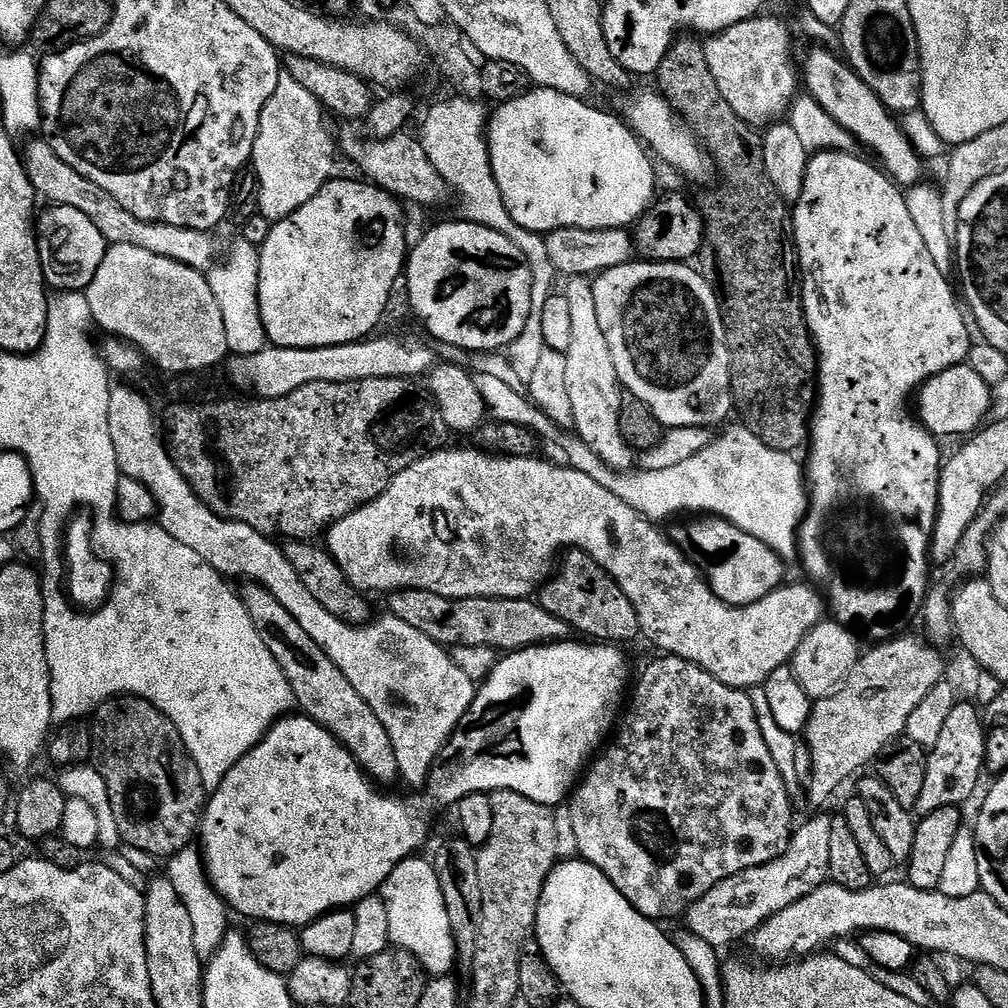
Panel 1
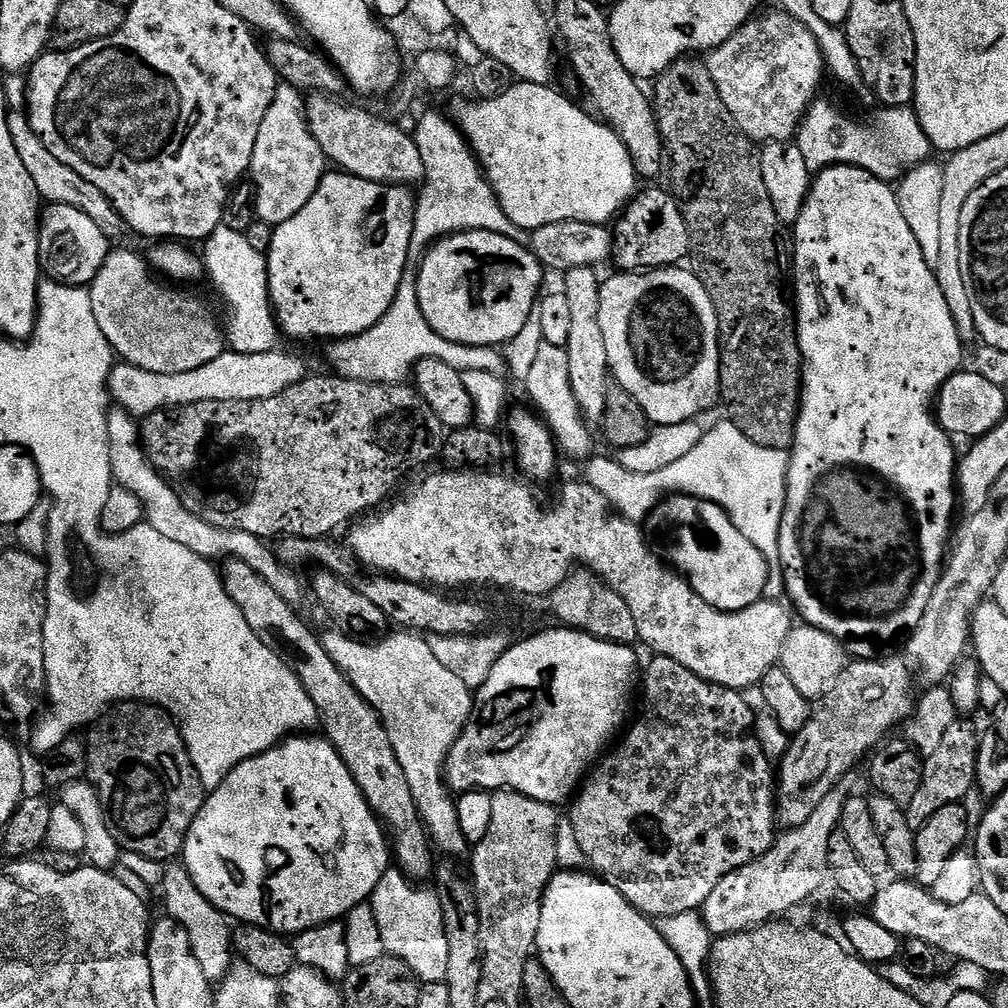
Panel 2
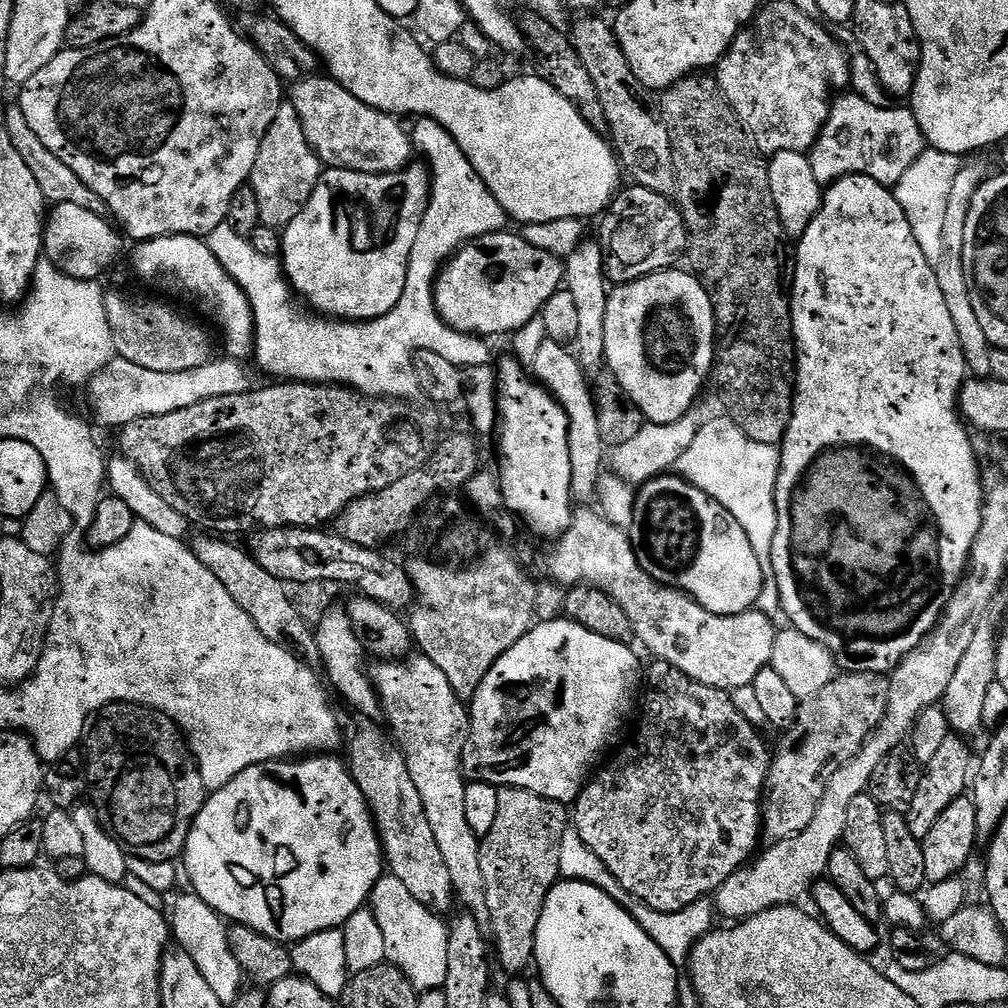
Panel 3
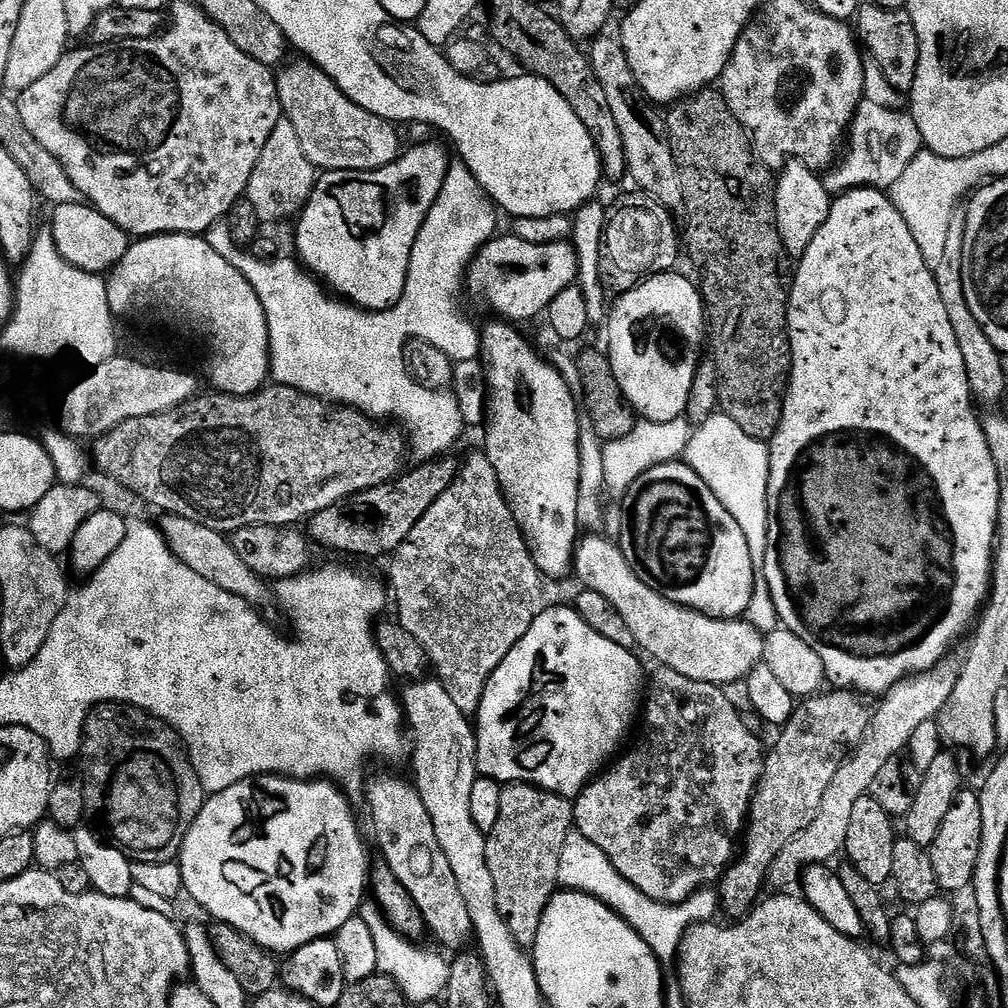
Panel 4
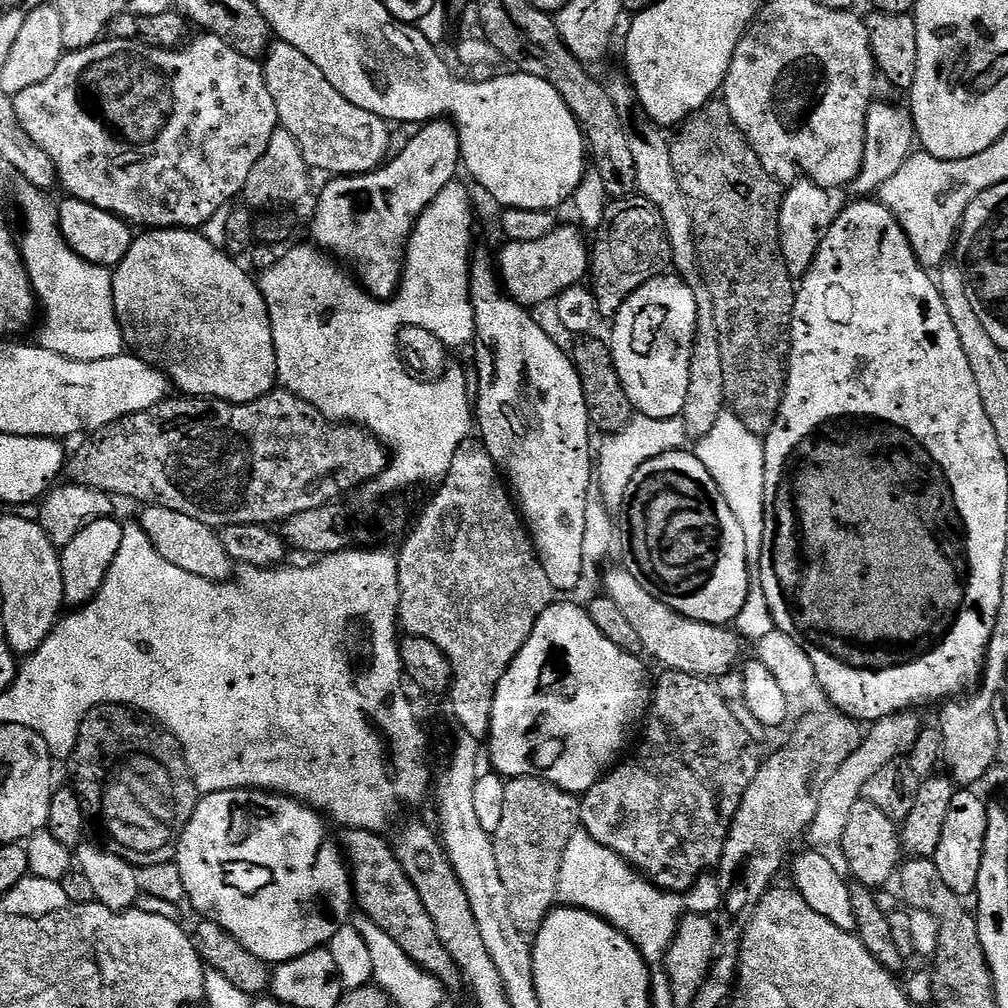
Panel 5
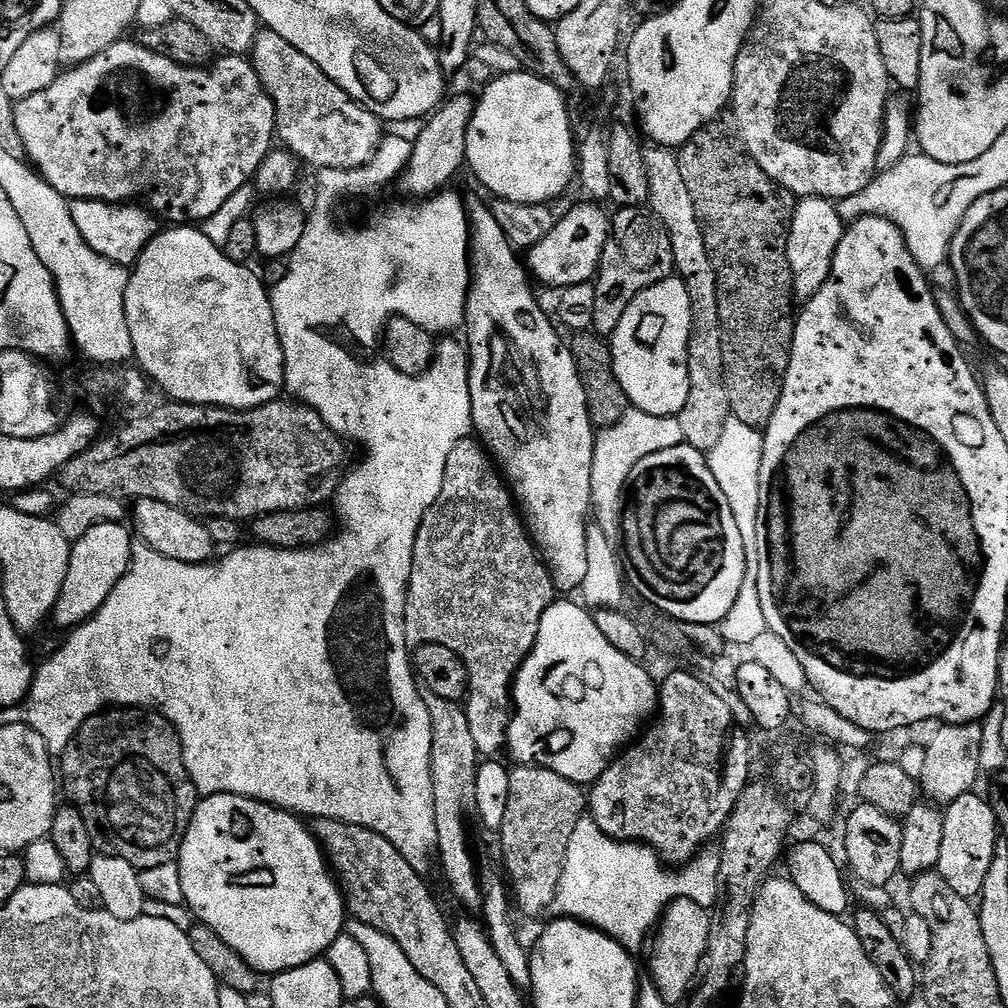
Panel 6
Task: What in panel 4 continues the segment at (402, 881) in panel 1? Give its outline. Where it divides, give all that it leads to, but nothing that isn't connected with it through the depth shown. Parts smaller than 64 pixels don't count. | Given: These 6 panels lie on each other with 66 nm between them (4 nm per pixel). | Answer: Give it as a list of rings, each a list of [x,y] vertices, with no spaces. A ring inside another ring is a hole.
[[[371,906],[361,907],[359,916],[362,922],[370,929],[370,934],[374,934],[374,946],[378,949],[378,969],[383,975],[394,978],[402,990],[402,994],[407,998],[409,1005],[423,1006],[431,1000],[439,1001],[448,988],[448,979],[450,970],[449,961],[443,960],[436,952],[431,952],[428,948],[419,948],[419,943],[413,942],[409,937],[401,936],[393,928],[380,911],[379,907]]]

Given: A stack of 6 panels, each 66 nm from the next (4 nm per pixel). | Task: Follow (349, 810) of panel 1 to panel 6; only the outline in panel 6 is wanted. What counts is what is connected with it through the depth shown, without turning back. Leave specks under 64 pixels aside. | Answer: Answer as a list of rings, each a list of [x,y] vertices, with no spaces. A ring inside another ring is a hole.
[[[214,794],[203,797],[197,803],[190,826],[184,835],[184,841],[180,847],[178,863],[181,870],[182,894],[184,904],[190,909],[193,917],[199,923],[210,926],[226,946],[230,946],[257,974],[275,974],[294,970],[298,966],[306,966],[306,962],[321,959],[327,953],[328,948],[337,940],[346,928],[346,909],[344,906],[344,893],[340,890],[340,885],[325,857],[324,849],[321,848],[316,837],[312,835],[312,829],[301,817],[287,812],[284,808],[275,808],[272,804],[267,804],[254,798],[246,798],[238,794]]]

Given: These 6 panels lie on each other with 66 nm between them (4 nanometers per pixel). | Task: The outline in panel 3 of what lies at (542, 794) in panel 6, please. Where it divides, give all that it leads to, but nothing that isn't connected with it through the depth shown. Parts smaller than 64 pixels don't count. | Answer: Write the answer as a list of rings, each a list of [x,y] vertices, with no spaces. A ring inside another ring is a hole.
[[[507,786],[500,788],[500,793],[498,794],[498,818],[494,821],[494,826],[490,829],[490,834],[486,834],[480,841],[480,861],[482,862],[482,878],[484,879],[484,885],[486,886],[486,906],[488,907],[488,919],[490,921],[490,936],[494,941],[494,948],[500,951],[500,964],[501,966],[508,972],[516,972],[512,974],[518,974],[520,970],[524,969],[527,964],[530,964],[533,961],[533,958],[536,954],[536,931],[538,930],[538,918],[542,918],[542,910],[544,909],[544,899],[548,897],[548,892],[550,891],[555,884],[561,879],[560,874],[560,851],[562,850],[562,834],[566,831],[570,826],[570,812],[565,805],[559,804],[557,800],[551,800],[550,798],[542,798],[538,794],[534,794],[530,790],[526,790],[525,788],[509,788]]]

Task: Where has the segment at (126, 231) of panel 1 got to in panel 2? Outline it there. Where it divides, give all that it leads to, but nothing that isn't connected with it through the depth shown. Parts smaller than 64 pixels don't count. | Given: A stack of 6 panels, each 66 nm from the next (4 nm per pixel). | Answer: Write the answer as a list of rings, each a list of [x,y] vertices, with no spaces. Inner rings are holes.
[[[9,111],[8,125],[10,126],[10,138],[14,138],[14,147],[17,148],[26,170],[30,170],[30,178],[34,178],[34,186],[38,186],[41,201],[49,205],[61,204],[62,206],[74,206],[74,210],[82,210],[86,218],[94,218],[98,230],[102,230],[102,234],[106,234],[109,238],[116,238],[126,232],[124,219],[120,217],[118,210],[110,202],[110,198],[106,198],[106,194],[102,194],[98,186],[86,182],[82,174],[74,174],[74,170],[66,166],[66,162],[58,162],[58,158],[54,158],[54,154],[50,154],[50,150],[42,146],[42,138],[34,134],[28,117],[23,111]]]

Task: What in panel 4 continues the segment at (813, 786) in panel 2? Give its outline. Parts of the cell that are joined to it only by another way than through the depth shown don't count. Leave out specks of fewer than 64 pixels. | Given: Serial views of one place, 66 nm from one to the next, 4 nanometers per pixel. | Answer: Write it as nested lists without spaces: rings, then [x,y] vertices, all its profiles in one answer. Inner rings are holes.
[[[851,690],[831,691],[807,697],[797,707],[791,720],[783,725],[781,732],[784,733],[777,738],[776,745],[767,749],[764,769],[756,792],[752,795],[752,805],[748,808],[748,822],[742,833],[742,851],[718,881],[718,895],[723,915],[733,916],[731,918],[733,921],[743,920],[756,907],[762,896],[760,891],[766,888],[768,871],[771,870],[778,854],[782,854],[790,838],[802,834],[802,830],[806,830],[806,826],[814,822],[818,814],[818,806],[822,806],[822,798],[826,795],[826,786],[830,786],[834,774],[838,774],[838,766],[842,766],[851,756],[870,726],[873,709],[868,708],[869,701],[863,695]]]

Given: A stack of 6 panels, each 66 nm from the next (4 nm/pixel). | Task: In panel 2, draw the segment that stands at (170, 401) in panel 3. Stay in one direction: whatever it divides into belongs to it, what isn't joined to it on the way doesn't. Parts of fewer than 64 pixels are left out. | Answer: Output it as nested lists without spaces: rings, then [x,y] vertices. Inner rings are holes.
[[[225,350],[220,357],[184,374],[154,374],[128,363],[117,363],[108,376],[111,399],[133,418],[146,418],[165,408],[181,408],[194,402],[254,402],[274,398],[282,390],[308,379],[310,369],[300,356],[277,350],[262,354],[242,354]]]

